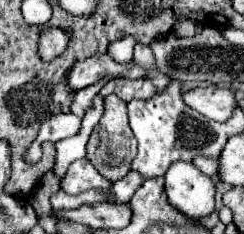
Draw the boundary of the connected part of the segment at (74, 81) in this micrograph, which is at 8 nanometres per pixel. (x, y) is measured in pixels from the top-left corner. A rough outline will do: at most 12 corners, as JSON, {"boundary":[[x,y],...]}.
{"boundary":[[108,54],[76,62],[66,72],[70,90],[94,84],[104,74],[144,78],[138,64],[116,64]]}

